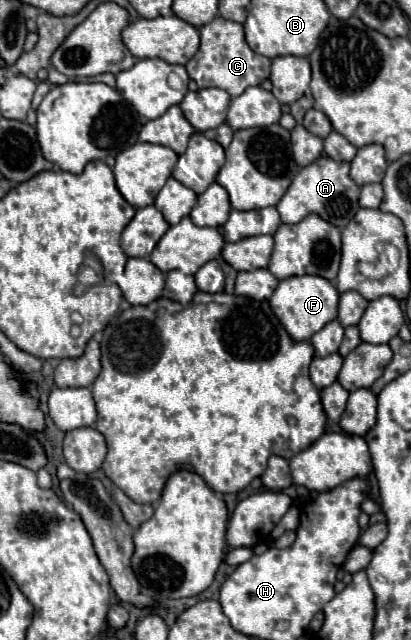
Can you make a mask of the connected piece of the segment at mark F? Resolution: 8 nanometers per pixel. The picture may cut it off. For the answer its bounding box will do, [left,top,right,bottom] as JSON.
[270,275,338,341]

